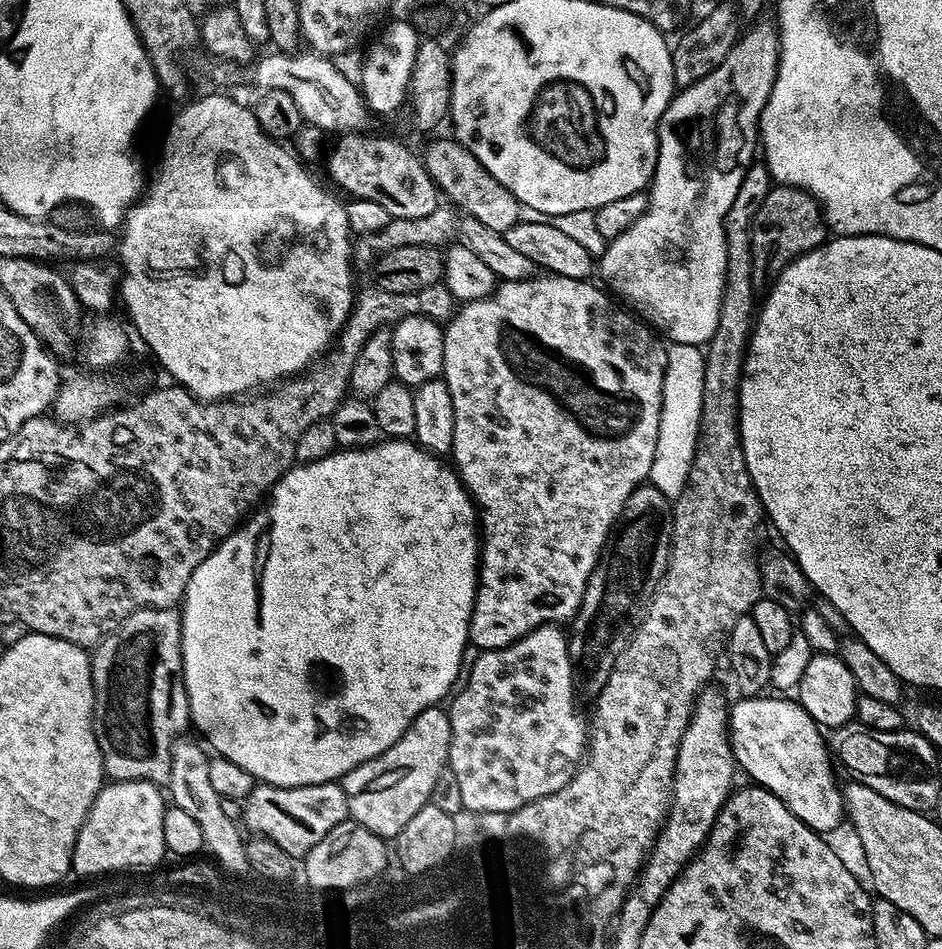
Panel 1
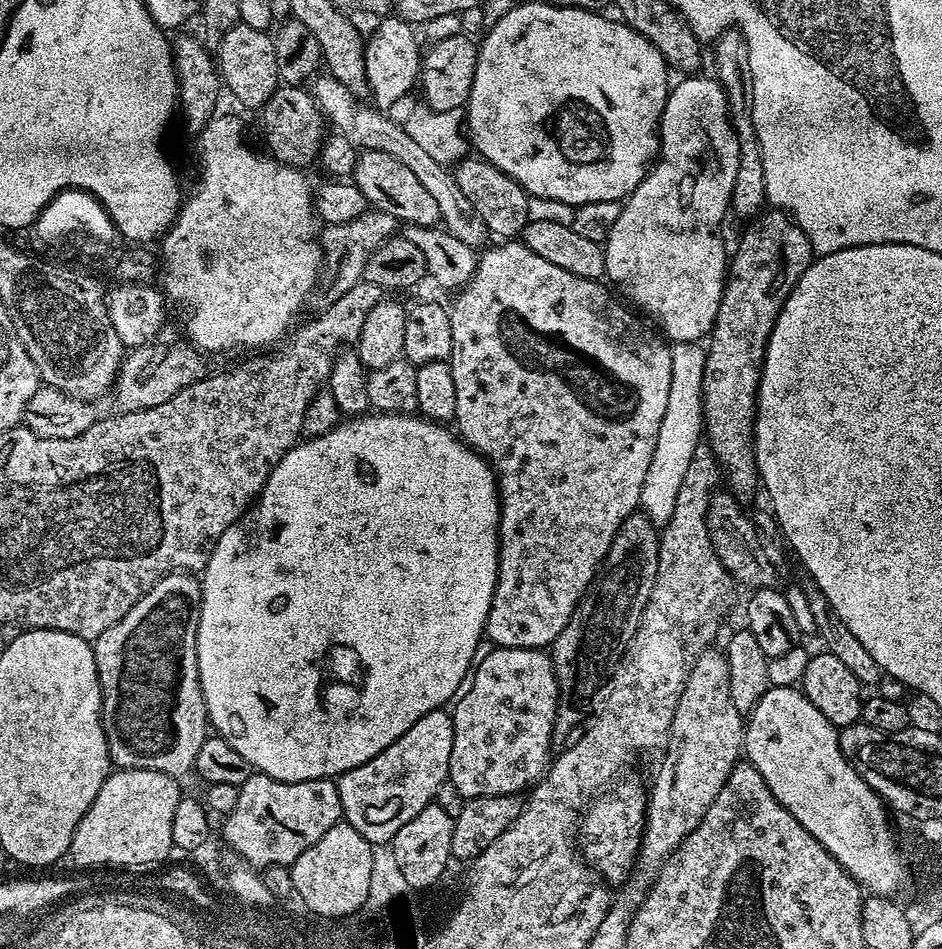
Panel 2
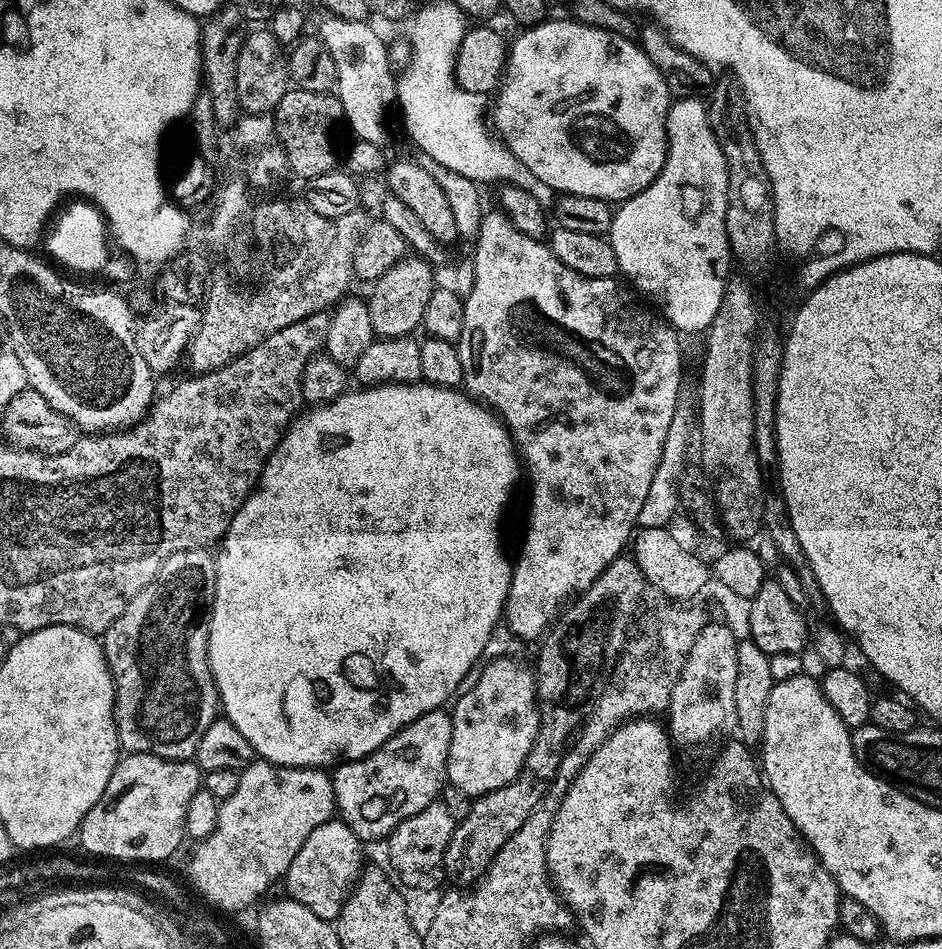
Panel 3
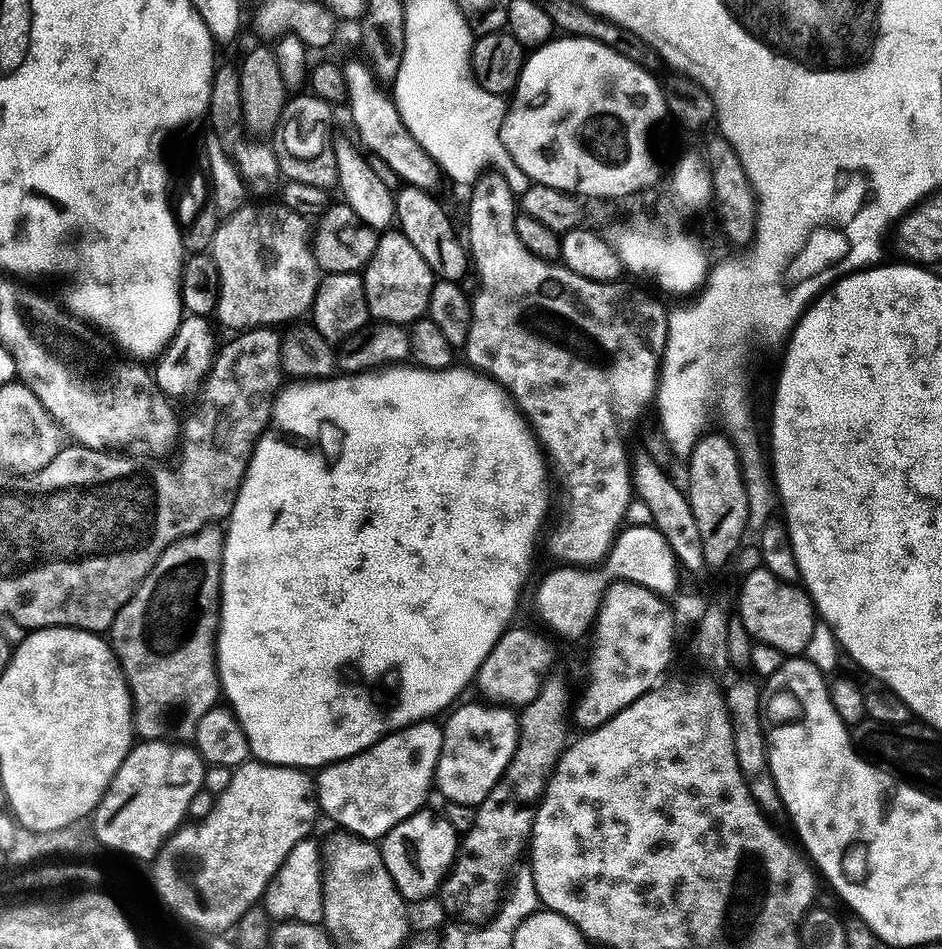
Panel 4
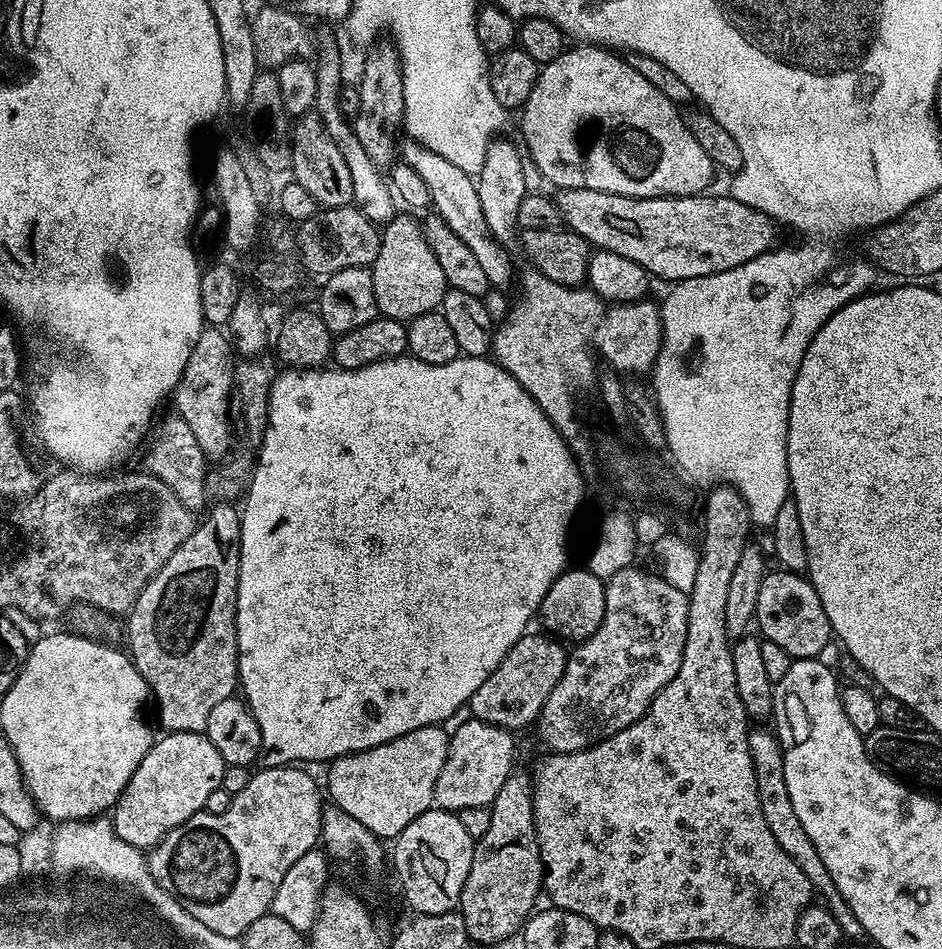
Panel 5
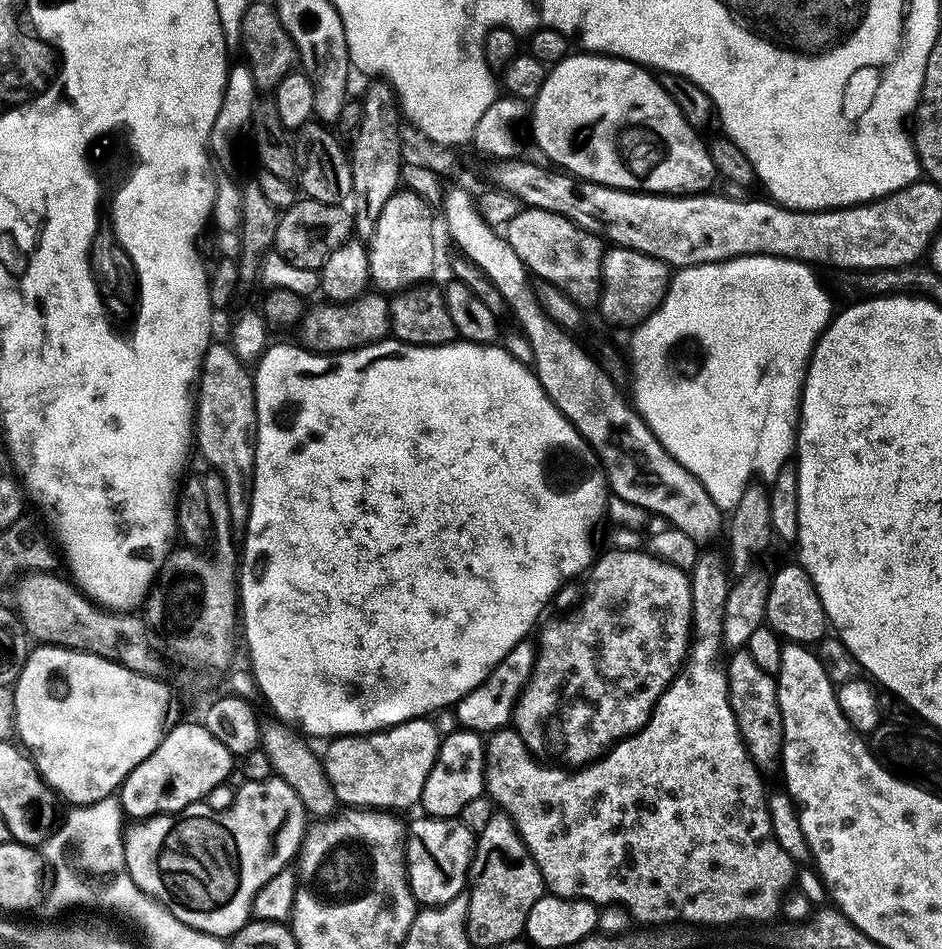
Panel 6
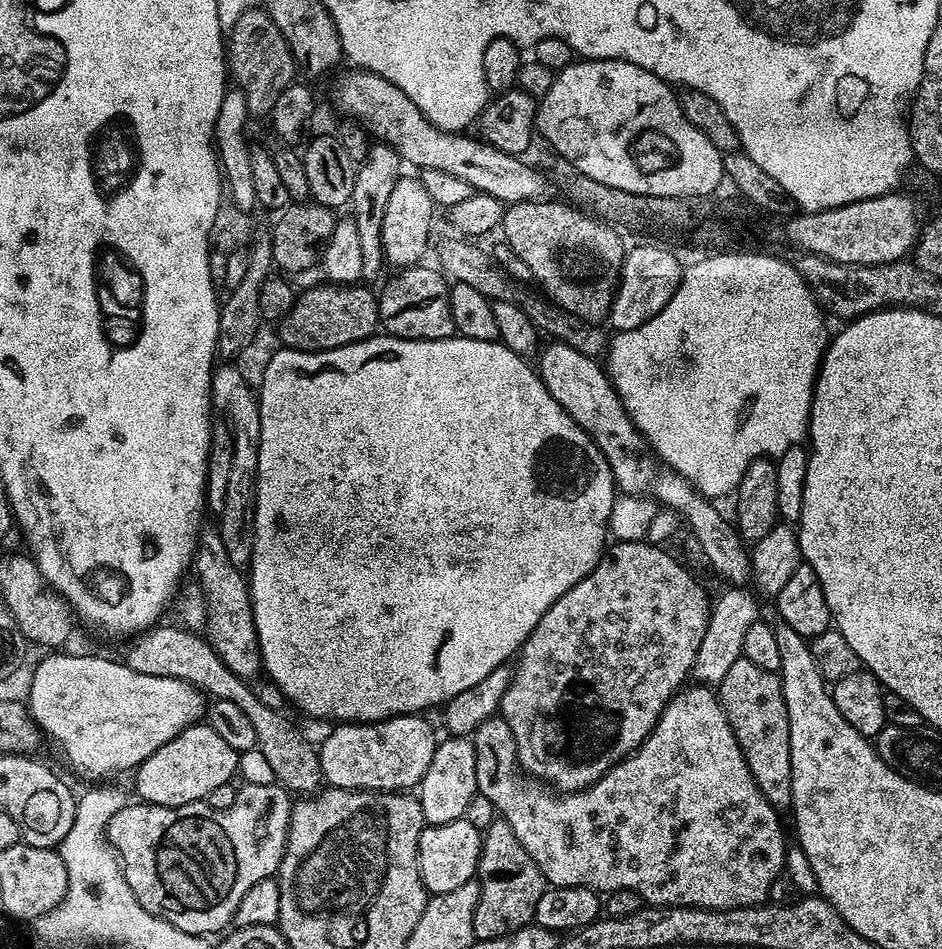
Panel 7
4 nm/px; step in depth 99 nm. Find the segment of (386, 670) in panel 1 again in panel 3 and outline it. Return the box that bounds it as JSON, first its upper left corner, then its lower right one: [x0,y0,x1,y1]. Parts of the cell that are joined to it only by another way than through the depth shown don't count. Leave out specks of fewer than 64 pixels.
[208,382,522,769]

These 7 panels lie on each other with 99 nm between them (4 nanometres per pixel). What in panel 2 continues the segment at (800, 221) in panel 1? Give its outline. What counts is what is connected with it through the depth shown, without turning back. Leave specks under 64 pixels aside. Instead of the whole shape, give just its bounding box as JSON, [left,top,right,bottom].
[703,210,814,494]

